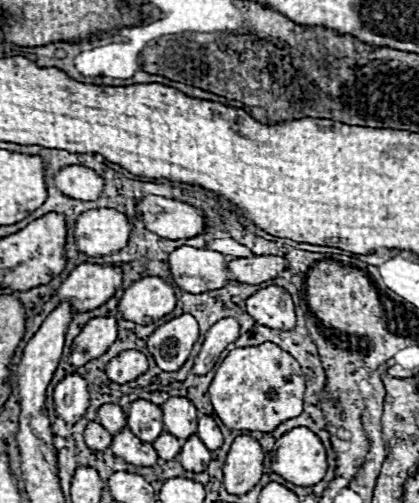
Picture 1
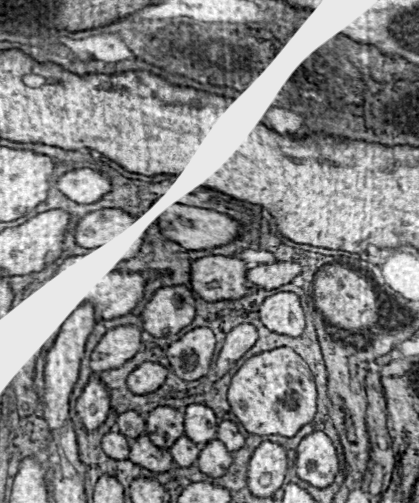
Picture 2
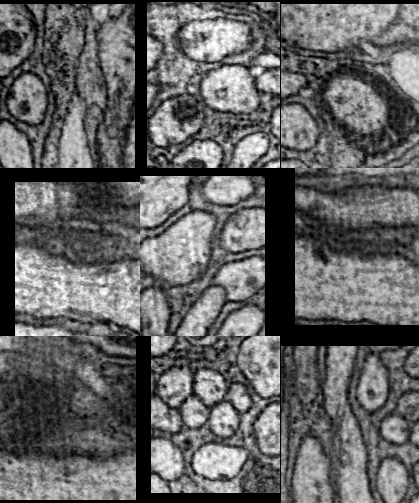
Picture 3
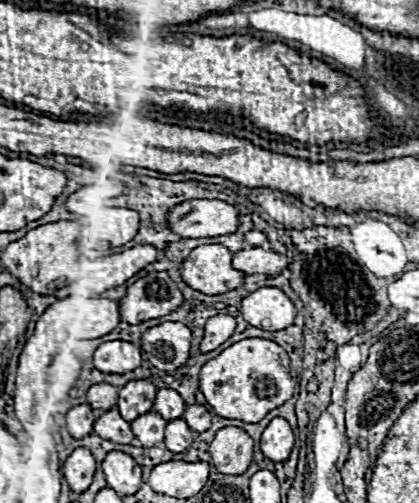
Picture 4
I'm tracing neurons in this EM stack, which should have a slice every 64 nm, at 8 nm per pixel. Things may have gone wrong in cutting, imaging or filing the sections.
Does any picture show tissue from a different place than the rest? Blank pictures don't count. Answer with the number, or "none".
none

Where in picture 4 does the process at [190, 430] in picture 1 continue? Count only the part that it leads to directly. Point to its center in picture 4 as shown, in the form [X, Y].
[170, 405]

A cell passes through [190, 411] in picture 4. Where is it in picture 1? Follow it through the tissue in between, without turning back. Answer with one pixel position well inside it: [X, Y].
[207, 430]

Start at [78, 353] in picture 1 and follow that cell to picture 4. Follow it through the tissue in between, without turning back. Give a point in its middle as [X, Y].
[96, 319]

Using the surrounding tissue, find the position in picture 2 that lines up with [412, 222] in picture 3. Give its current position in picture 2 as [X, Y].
[249, 74]

